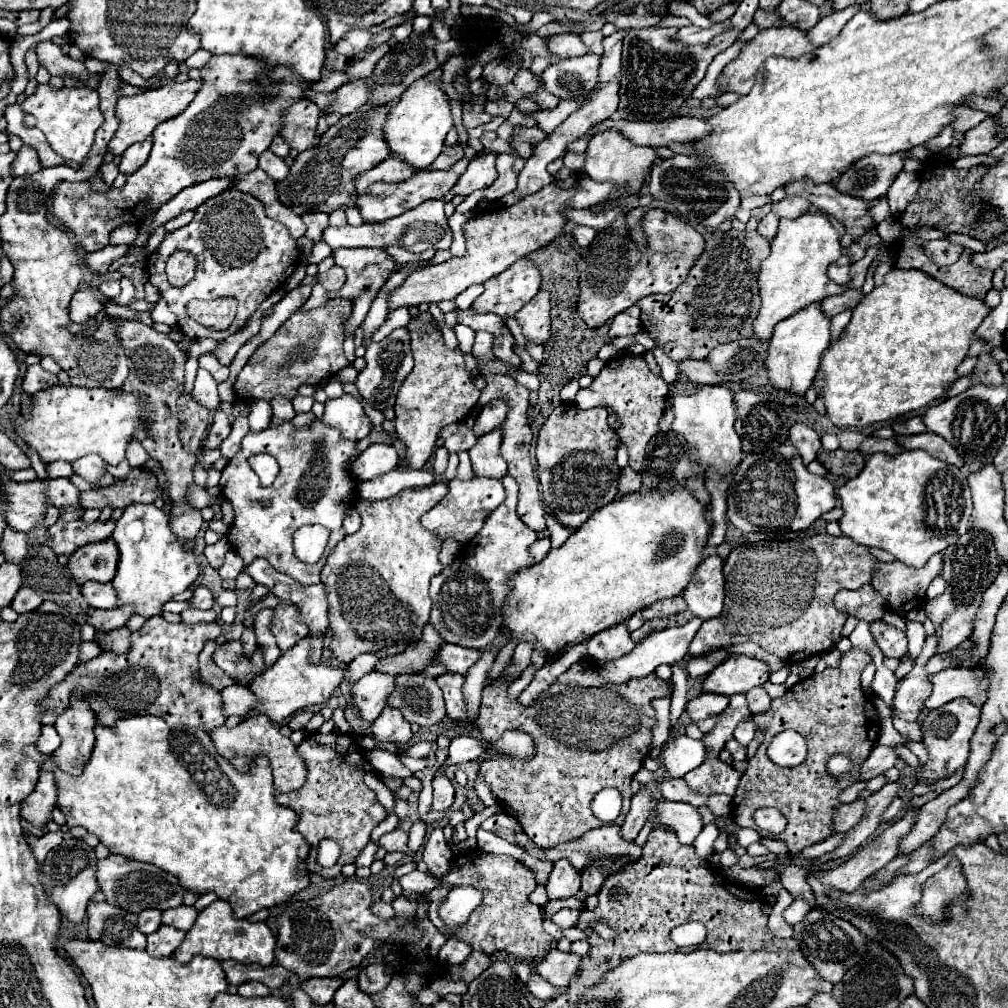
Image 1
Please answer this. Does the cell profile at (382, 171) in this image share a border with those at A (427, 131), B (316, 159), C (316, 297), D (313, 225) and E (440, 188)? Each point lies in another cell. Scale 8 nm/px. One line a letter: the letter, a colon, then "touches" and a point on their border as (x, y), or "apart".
A: touches (406, 160)
B: touches (365, 170)
C: apart
D: apart
E: touches (389, 183)

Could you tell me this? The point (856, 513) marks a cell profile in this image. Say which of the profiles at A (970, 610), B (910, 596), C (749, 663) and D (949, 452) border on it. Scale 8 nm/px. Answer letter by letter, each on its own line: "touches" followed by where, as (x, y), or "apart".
A: touches (955, 541)
B: touches (916, 566)
C: apart
D: touches (934, 457)

